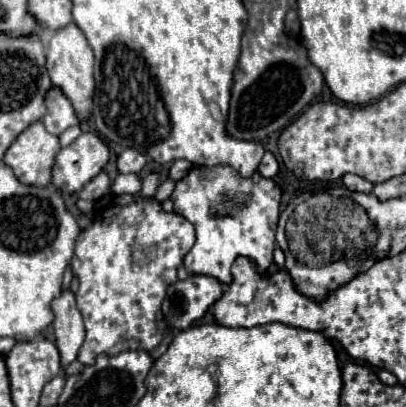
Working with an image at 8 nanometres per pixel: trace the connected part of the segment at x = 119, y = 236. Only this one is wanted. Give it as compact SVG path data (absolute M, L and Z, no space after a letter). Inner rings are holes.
M143 197L129 205L113 205L103 209L89 229L83 229L75 243L75 255L71 261L73 275L79 279L79 289L75 293L77 309L83 315L87 337L79 351L79 361L83 365L93 365L93 361L105 353L109 357L121 351L151 351L163 339L159 335L157 315L171 283L177 281L177 267L183 263L185 253L195 243L195 229L189 221L173 211L165 211L155 197ZM139 241L143 245L155 247L155 259L149 265L135 265L131 259L131 243Z

